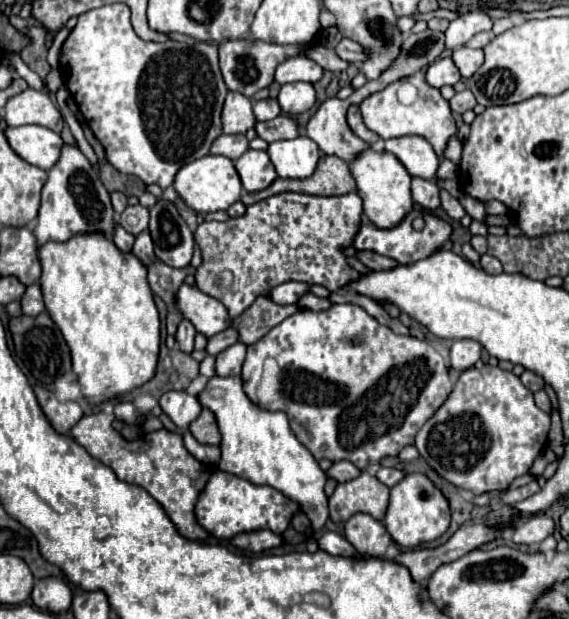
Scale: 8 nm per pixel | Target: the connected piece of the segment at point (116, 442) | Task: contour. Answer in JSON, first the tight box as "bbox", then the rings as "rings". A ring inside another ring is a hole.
{"bbox":[71,413,213,541],"rings":[[[93,413],[85,415],[73,429],[71,435],[75,441],[79,441],[95,459],[105,463],[115,471],[115,475],[121,481],[135,483],[143,487],[153,499],[157,499],[163,509],[169,513],[171,521],[179,529],[179,533],[191,541],[203,541],[207,539],[207,531],[197,523],[195,517],[195,503],[199,493],[205,489],[213,469],[199,463],[183,445],[183,437],[177,433],[171,433],[167,429],[145,433],[137,441],[125,441],[117,435],[117,431],[111,429],[111,423],[115,421],[113,415],[107,413]]]}

